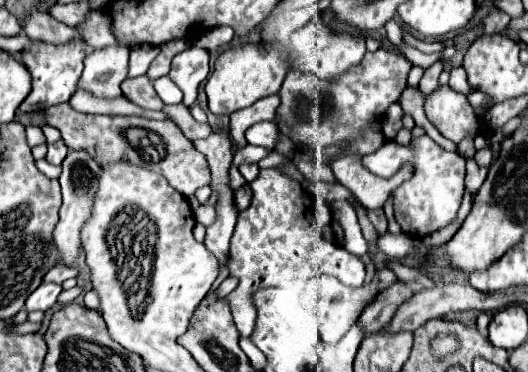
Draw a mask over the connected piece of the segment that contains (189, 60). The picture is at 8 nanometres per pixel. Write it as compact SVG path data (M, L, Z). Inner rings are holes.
M190 47L172 59L172 69L168 77L184 91L184 105L190 107L198 97L200 83L208 77L208 51Z

